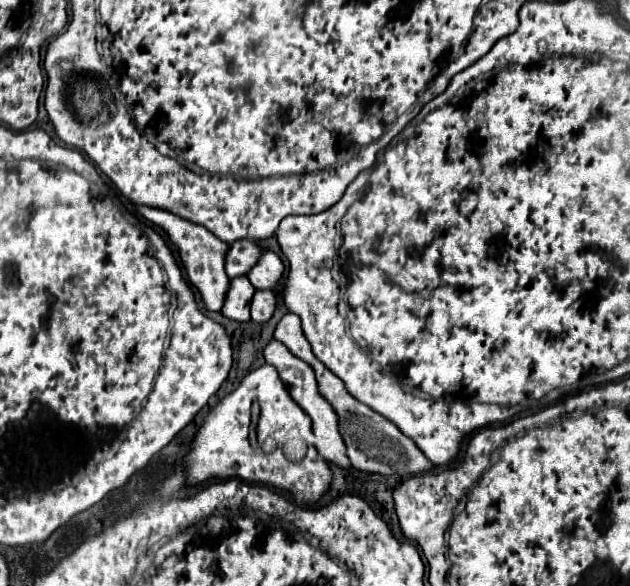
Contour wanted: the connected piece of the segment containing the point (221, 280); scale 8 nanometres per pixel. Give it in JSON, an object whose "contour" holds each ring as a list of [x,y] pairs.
{"contour":[[[135,205],[135,207],[145,219],[159,225],[167,233],[169,241],[173,245],[177,245],[181,265],[187,271],[187,279],[199,291],[199,295],[205,303],[205,309],[207,311],[221,311],[223,297],[227,293],[227,281],[229,281],[229,277],[225,275],[225,269],[223,269],[223,253],[227,251],[227,243],[219,241],[213,233],[209,233],[201,225],[189,223],[189,221],[185,221],[181,217],[175,217],[173,213],[167,213],[163,209],[155,209],[155,207],[147,207],[147,205]]]}

